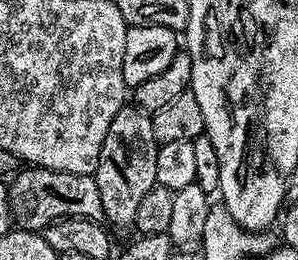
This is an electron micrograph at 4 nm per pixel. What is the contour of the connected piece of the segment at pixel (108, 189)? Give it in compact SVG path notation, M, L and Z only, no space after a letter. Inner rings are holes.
M123 106L116 118L112 118L108 134L104 134L104 146L100 146L98 165L92 175L100 190L102 215L111 229L133 229L136 209L140 207L144 194L157 185L156 154L159 142L156 134L152 134L150 117L151 113L137 106Z

